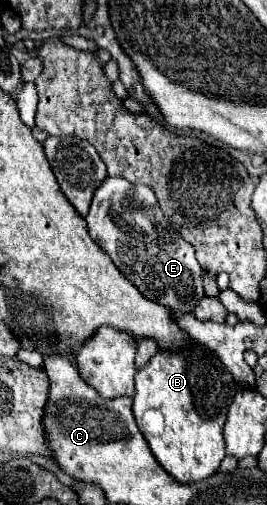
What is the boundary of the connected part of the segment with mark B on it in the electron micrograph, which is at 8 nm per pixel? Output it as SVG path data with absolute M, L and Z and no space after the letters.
M189 341L179 351L163 351L159 349L149 363L145 363L135 373L135 395L133 395L133 413L141 433L145 435L155 459L161 467L179 483L195 483L199 479L211 477L223 457L225 457L225 439L223 425L227 419L227 409L237 393L239 385L227 367L219 361L219 357L197 341Z

